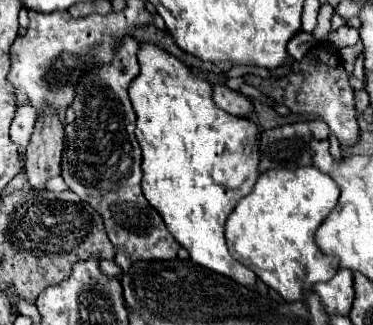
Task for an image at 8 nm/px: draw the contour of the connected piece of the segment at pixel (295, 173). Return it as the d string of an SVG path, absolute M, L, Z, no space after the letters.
M298 167L298 169L268 169L260 173L254 189L240 199L238 207L228 215L226 219L226 245L230 253L244 263L248 269L252 269L268 287L276 289L286 301L300 301L314 283L328 281L336 271L336 259L332 255L324 255L320 247L314 241L316 229L322 225L326 215L334 209L338 203L340 189L332 179L328 179L326 173L316 171L316 167Z

